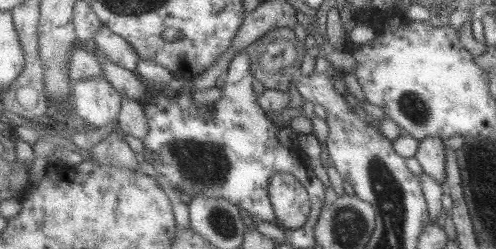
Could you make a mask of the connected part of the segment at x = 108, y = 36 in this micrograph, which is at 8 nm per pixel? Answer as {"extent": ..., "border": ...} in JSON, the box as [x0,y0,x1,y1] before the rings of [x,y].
{"extent":[94,24,142,71],"border":[[[103,24],[103,28],[99,28],[99,33],[95,36],[94,41],[98,49],[110,61],[133,71],[139,67],[139,61],[142,60],[139,52],[127,39],[109,29],[109,26]]]}

